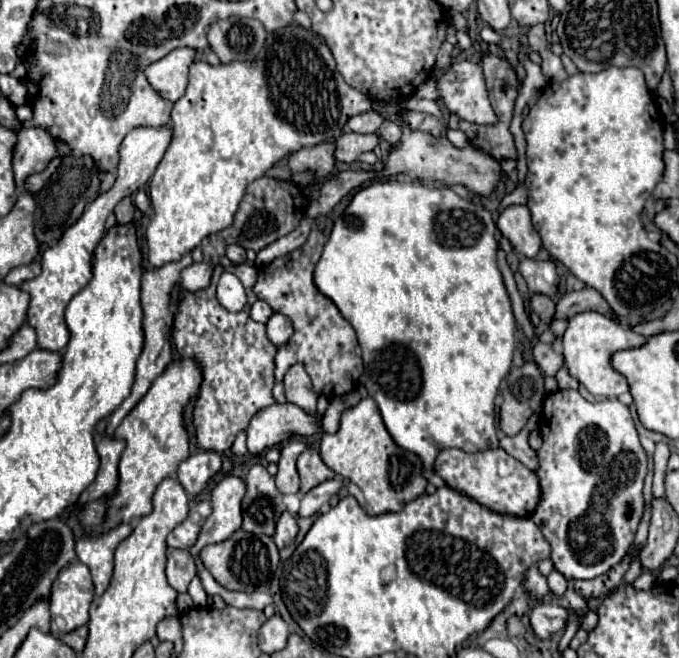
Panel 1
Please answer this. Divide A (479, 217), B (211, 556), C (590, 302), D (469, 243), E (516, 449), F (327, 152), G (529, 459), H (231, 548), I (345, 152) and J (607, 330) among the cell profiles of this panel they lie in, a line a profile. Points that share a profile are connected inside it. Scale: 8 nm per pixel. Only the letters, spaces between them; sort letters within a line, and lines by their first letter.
A D
B H
C
E G
F
I
J

